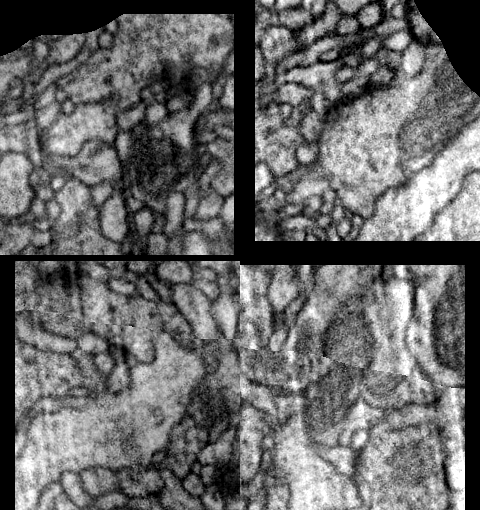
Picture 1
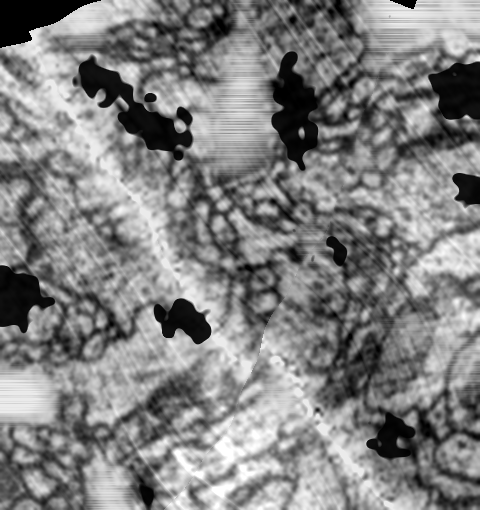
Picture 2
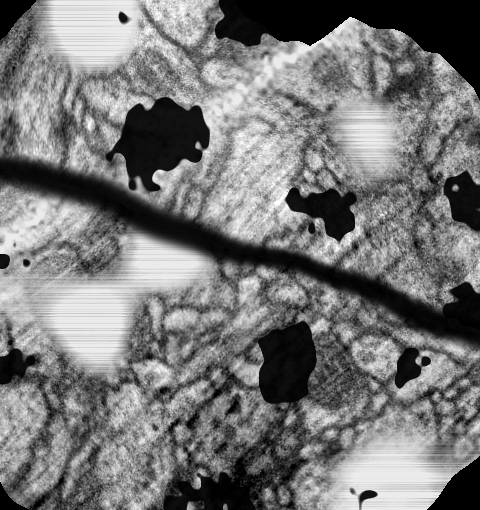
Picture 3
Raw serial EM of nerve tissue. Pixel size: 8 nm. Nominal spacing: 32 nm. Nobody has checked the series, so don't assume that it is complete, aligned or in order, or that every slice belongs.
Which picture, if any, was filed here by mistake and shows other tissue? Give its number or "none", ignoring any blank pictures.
none

